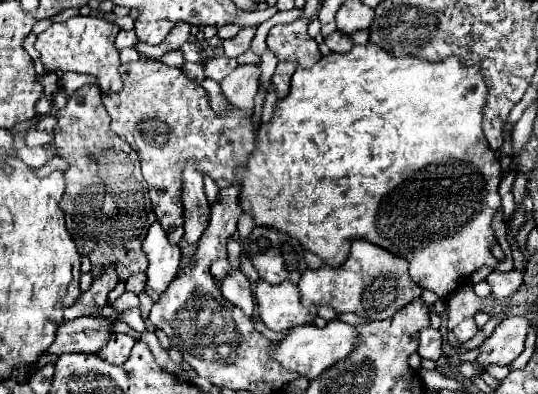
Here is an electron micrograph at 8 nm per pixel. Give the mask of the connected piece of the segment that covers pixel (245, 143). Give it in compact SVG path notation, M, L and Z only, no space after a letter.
M140 59L136 63L120 65L120 77L124 89L102 97L102 103L112 117L112 131L126 139L138 153L142 177L150 185L148 195L158 223L172 243L180 243L184 235L182 171L186 161L196 161L196 169L202 177L234 183L234 171L246 163L248 153L252 153L250 149L254 147L252 113L240 111L228 103L224 117L216 115L210 107L208 93L200 83L188 79L180 67L168 67L160 61Z

